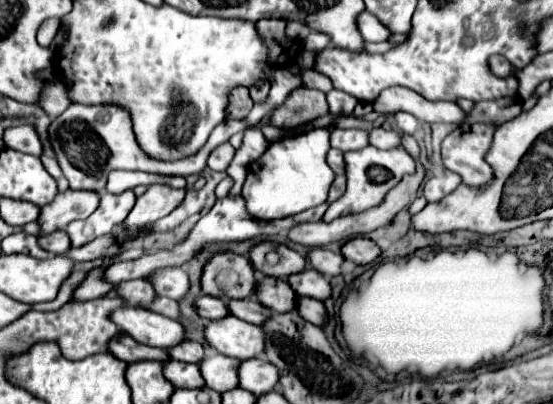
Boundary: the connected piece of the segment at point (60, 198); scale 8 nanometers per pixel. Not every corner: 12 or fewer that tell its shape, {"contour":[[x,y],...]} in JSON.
{"contour":[[93,191],[59,193],[41,207],[41,233],[87,219],[99,205]]}

